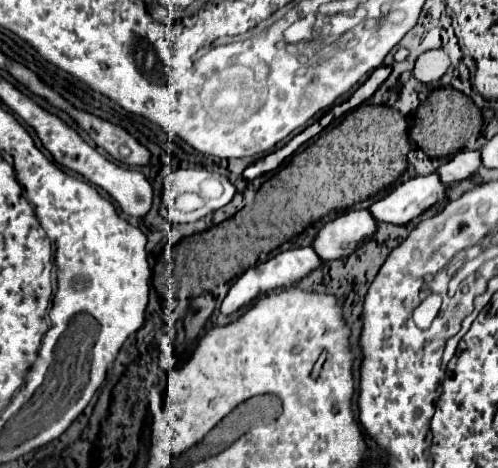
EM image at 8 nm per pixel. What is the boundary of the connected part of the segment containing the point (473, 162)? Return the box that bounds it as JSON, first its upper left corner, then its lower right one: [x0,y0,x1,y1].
[437,151,481,183]

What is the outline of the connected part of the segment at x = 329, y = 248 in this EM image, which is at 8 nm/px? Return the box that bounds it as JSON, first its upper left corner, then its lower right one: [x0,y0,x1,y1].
[311,209,377,261]

